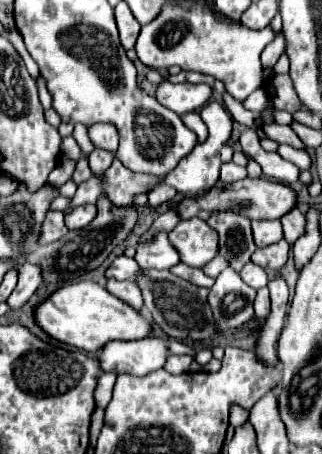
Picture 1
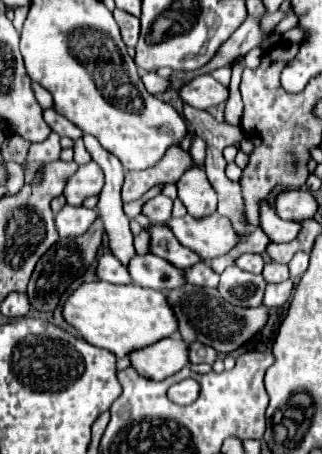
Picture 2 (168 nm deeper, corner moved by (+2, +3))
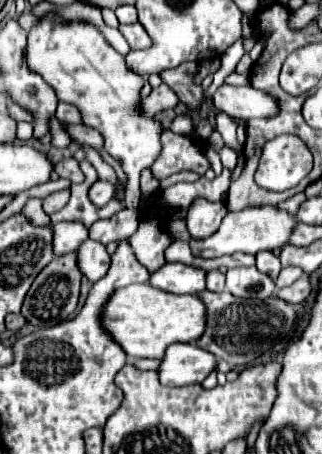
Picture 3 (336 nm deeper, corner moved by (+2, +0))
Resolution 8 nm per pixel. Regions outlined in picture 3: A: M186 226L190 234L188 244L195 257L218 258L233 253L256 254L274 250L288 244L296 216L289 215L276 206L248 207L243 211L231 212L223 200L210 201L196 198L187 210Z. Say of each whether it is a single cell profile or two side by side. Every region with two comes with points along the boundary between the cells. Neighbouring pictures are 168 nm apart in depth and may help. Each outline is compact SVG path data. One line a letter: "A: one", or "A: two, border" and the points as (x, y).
A: two, border (228, 211), (221, 219), (218, 228), (211, 234), (204, 238), (191, 237)

